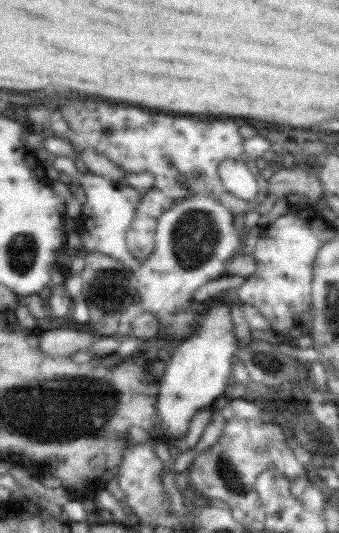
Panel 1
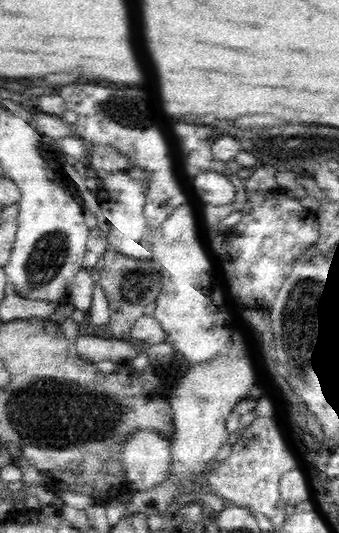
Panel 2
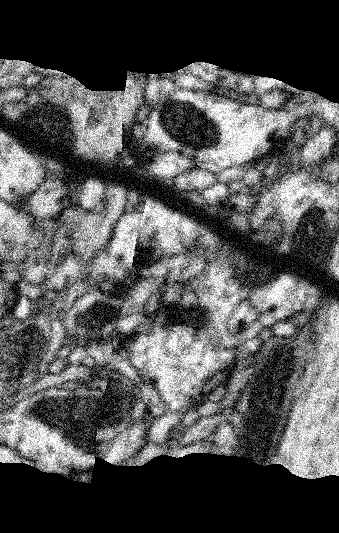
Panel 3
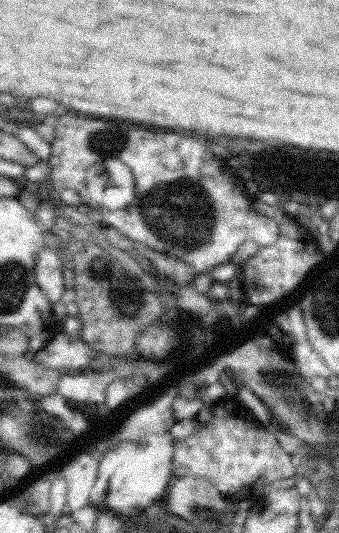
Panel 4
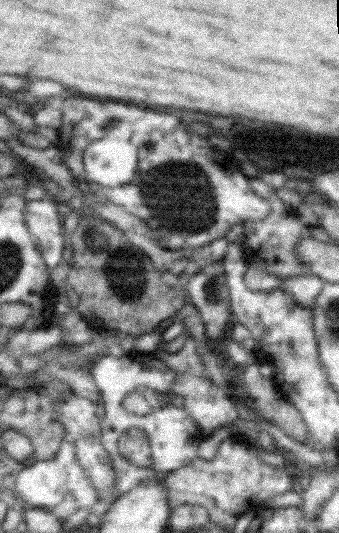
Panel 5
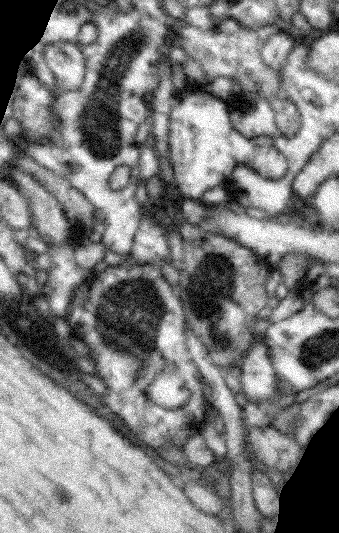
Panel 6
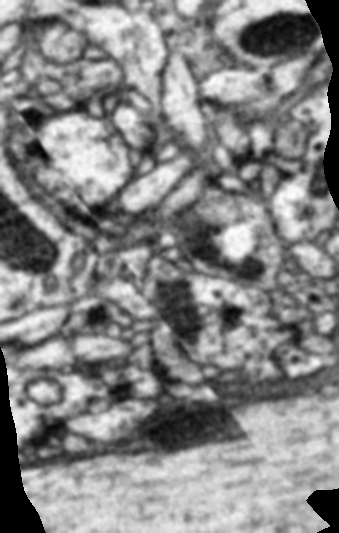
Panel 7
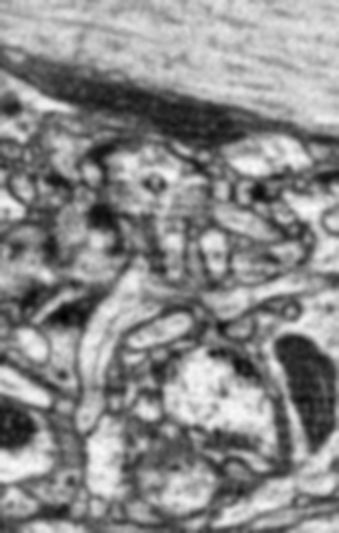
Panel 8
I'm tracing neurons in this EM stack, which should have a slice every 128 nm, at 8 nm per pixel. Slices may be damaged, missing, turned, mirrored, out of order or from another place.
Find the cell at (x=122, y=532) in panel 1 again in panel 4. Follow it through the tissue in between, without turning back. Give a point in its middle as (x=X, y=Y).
(x=84, y=471)

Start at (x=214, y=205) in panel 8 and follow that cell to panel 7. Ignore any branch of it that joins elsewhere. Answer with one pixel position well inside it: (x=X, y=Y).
(x=97, y=348)

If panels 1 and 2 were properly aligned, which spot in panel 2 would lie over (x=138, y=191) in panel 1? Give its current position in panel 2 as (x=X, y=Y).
(x=153, y=176)

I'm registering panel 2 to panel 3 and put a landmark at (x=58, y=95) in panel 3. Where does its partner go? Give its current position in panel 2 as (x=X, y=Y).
(x=5, y=406)

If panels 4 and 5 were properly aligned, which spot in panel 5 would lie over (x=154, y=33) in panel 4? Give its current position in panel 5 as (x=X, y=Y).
(x=157, y=16)

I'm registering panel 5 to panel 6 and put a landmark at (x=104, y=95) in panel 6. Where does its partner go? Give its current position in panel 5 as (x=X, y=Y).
(x=310, y=384)

